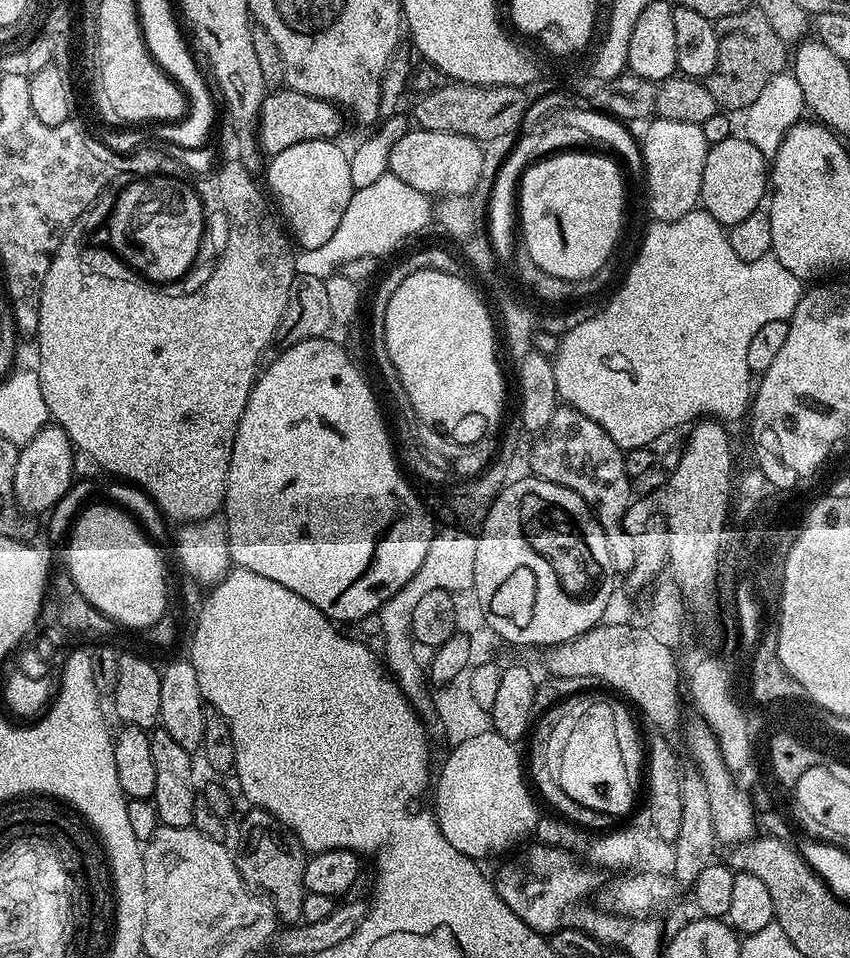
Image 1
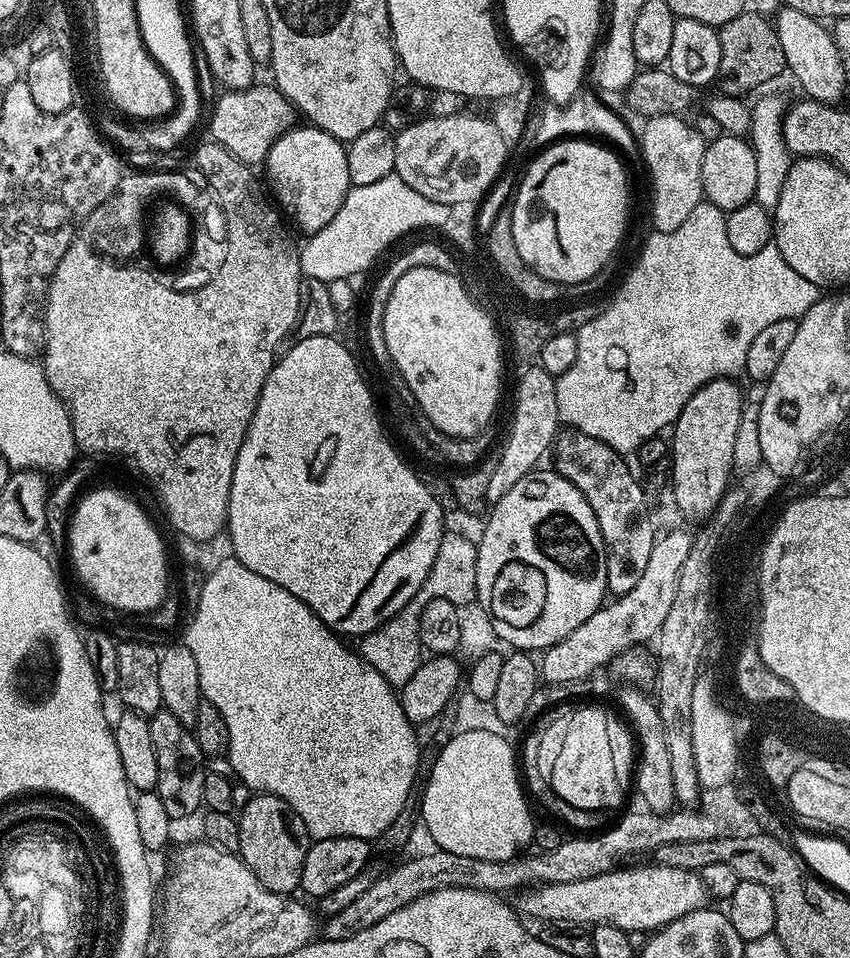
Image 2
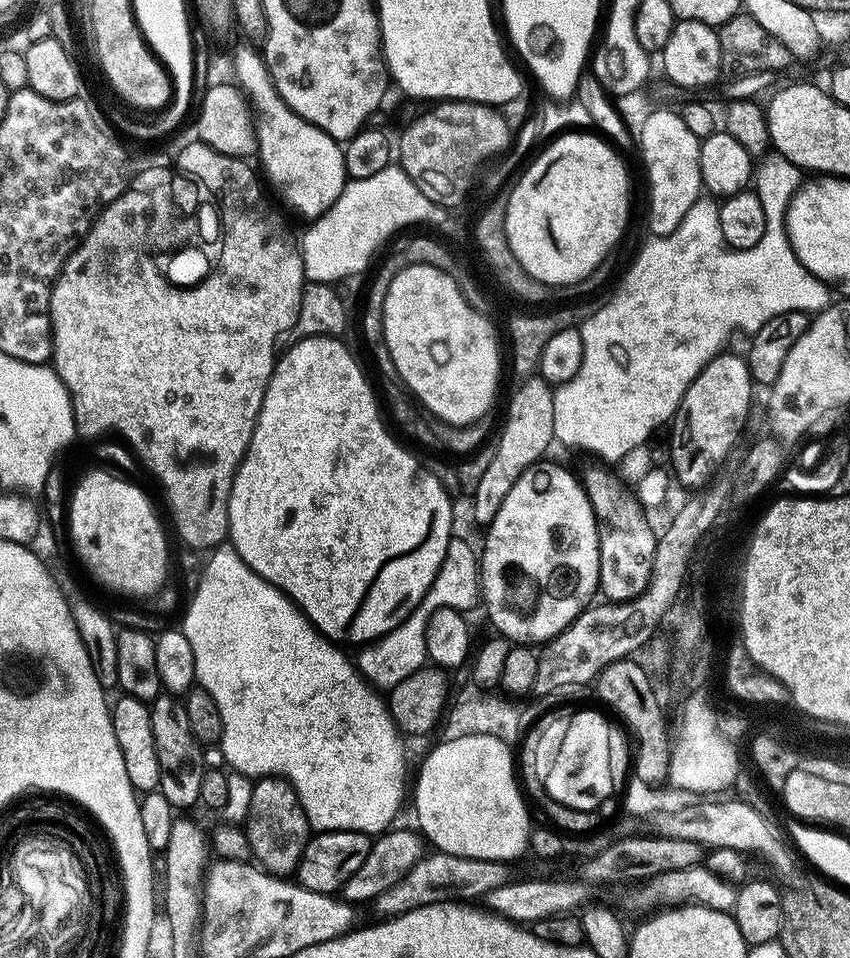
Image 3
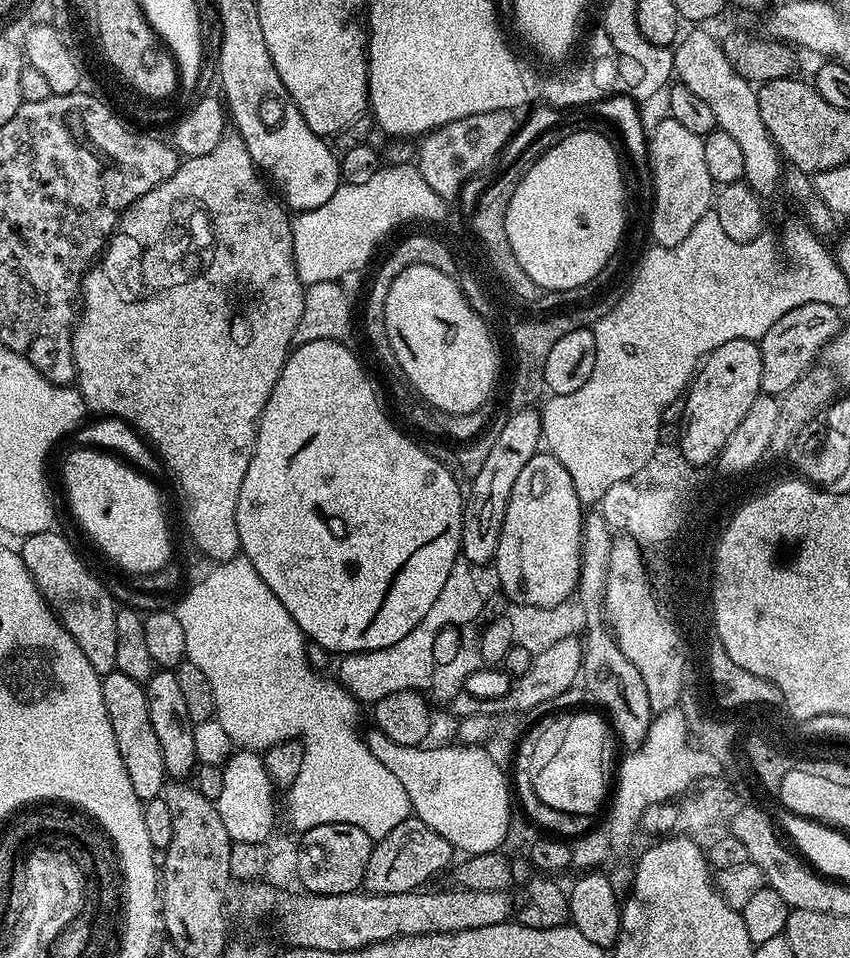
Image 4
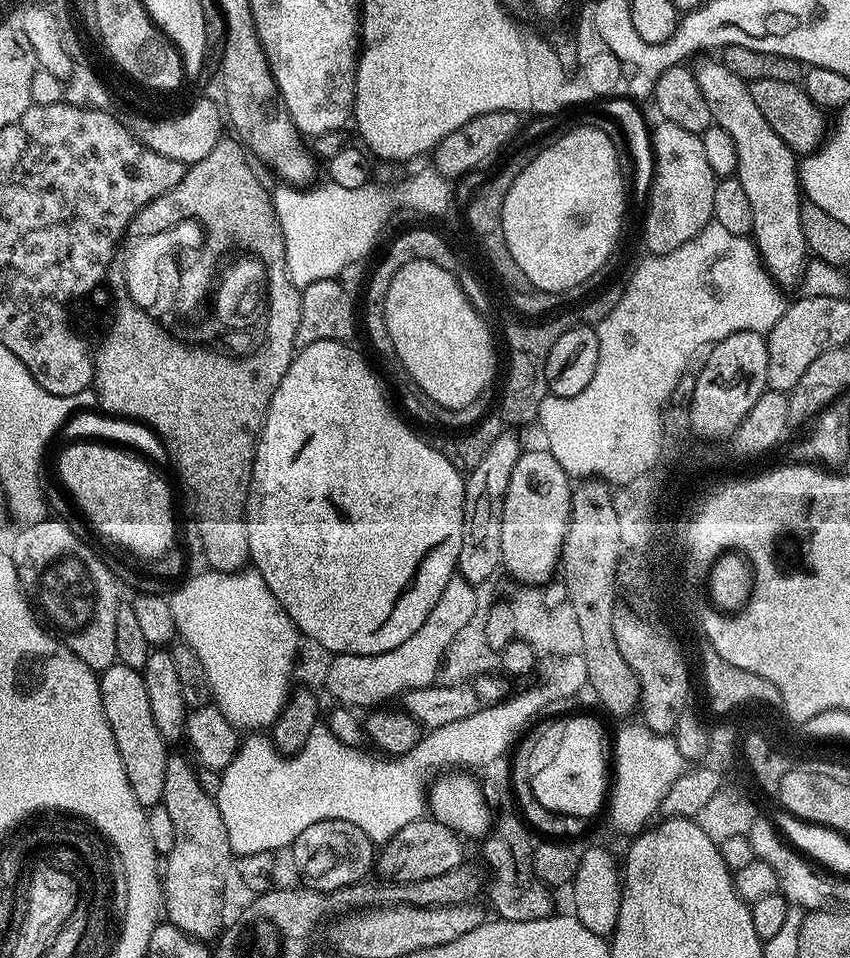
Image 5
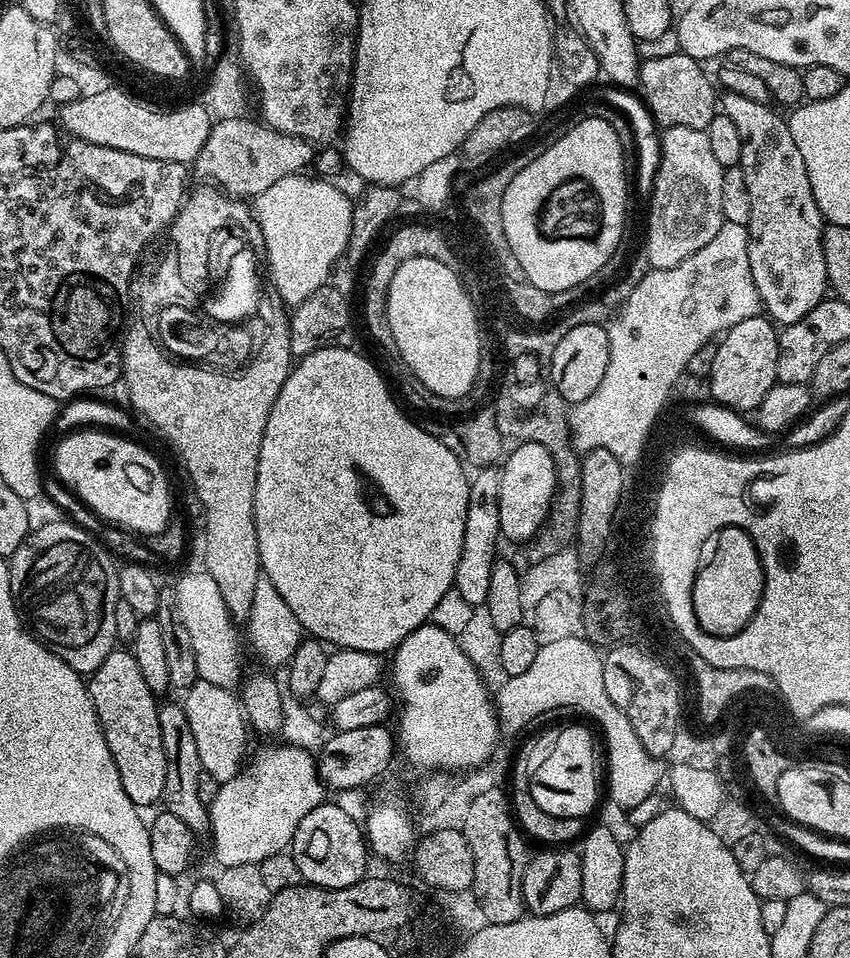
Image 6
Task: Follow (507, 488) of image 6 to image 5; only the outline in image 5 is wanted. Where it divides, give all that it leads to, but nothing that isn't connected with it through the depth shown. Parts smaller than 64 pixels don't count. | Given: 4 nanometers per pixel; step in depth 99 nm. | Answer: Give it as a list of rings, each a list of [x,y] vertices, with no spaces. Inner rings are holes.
[[[521,451],[517,465],[514,466],[514,474],[510,474],[510,486],[506,490],[504,509],[502,510],[502,564],[512,576],[517,576],[518,581],[525,585],[539,585],[547,581],[552,571],[556,572],[561,561],[560,551],[563,540],[566,538],[568,519],[570,518],[570,506],[572,505],[572,489],[570,477],[567,472],[558,466],[551,452]]]

